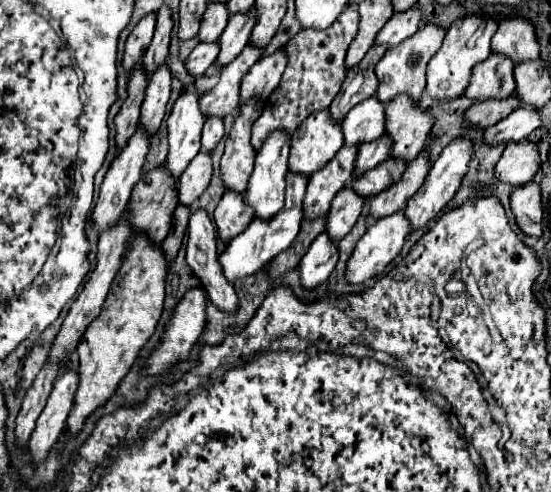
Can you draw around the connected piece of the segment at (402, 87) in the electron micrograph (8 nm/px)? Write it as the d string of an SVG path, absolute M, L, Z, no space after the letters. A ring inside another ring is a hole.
M427 23L423 27L417 29L415 35L407 37L407 41L391 47L383 57L381 61L377 63L375 67L375 73L381 83L379 83L377 89L377 97L387 103L391 101L395 95L399 93L407 93L411 99L419 101L421 99L421 93L425 91L425 71L427 71L427 63L429 59L435 55L435 51L439 49L441 41L445 37L445 29L439 27L439 25L433 25L433 23Z

